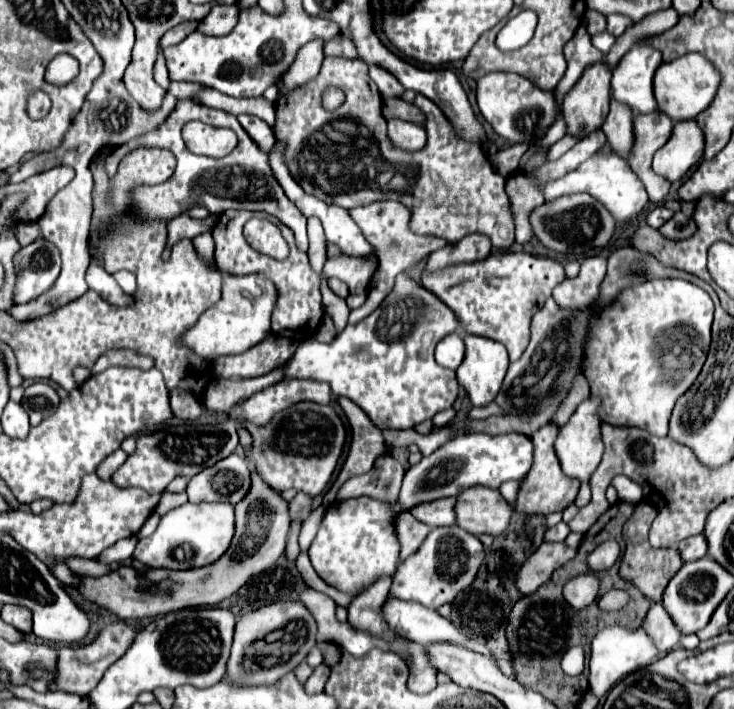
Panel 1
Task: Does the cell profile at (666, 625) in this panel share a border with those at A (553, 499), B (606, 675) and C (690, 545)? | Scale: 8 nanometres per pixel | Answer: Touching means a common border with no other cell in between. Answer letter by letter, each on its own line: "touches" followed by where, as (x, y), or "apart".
A: apart
B: touches (652, 639)
C: apart

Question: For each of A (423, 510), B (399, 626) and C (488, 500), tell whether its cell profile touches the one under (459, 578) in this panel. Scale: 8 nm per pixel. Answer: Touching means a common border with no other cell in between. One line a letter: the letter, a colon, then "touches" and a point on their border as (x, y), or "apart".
A: touches (444, 526)
B: touches (413, 601)
C: touches (467, 531)

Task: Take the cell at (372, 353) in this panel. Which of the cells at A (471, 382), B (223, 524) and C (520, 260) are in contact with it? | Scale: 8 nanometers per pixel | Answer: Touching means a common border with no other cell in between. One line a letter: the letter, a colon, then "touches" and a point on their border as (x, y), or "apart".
A: touches (456, 379)
B: apart
C: touches (443, 303)

